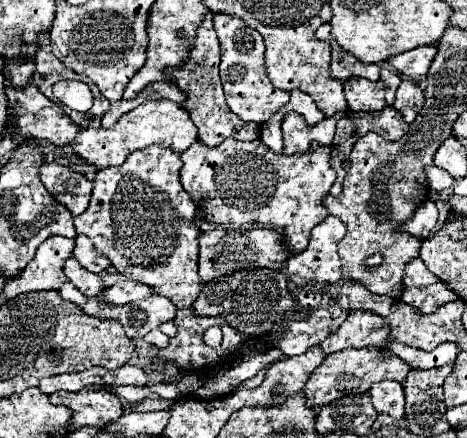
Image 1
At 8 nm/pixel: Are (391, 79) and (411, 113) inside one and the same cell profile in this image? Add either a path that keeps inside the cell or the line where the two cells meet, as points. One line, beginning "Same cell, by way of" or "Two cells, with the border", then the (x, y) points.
Two cells, with the border (393, 106), (393, 103), (395, 102), (395, 95), (397, 89), (399, 88), (399, 85), (402, 83), (403, 79)

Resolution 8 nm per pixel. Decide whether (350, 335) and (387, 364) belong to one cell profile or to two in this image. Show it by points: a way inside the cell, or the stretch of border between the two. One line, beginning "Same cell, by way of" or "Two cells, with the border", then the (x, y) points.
Two cells, with the border (325, 357), (329, 357), (329, 355), (337, 353), (337, 351), (343, 351), (343, 349), (348, 348), (386, 348)

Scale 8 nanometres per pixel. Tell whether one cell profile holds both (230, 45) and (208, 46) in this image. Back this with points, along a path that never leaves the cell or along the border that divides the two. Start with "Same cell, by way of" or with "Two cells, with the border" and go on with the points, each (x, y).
Two cells, with the border (214, 14), (214, 28), (221, 48), (220, 78), (226, 104), (235, 115), (238, 115), (245, 121), (253, 122)

